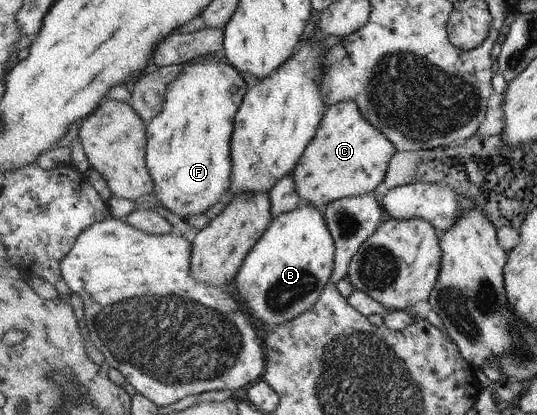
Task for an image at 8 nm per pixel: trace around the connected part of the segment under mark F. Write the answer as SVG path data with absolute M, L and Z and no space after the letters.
M204 55L204 57L194 57L194 60L186 63L184 74L170 85L164 112L157 116L152 122L148 123L149 147L147 150L147 165L151 171L152 177L155 178L155 194L162 206L179 216L181 220L186 221L194 215L204 214L208 212L216 203L226 200L228 190L231 187L231 173L234 169L231 153L231 137L235 130L235 116L239 112L240 105L243 104L243 98L247 96L250 89L245 83L241 75L229 63L220 62L218 57L213 55Z

